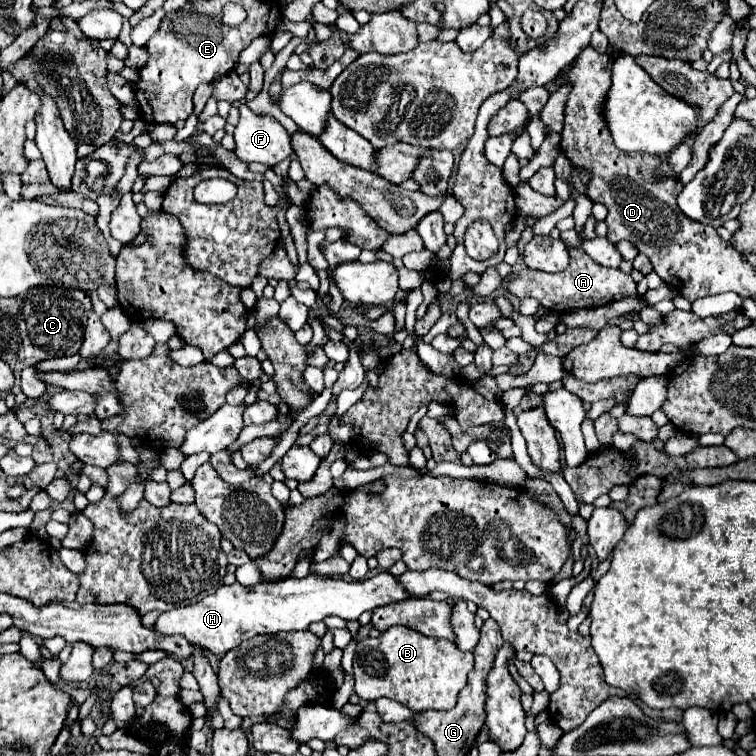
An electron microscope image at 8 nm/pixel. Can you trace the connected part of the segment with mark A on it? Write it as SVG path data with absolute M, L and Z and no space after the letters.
M569 247L569 251L571 251L571 263L565 271L559 273L545 273L535 269L517 271L511 277L511 281L505 283L507 291L513 293L517 299L535 297L547 311L557 315L583 307L609 305L611 301L619 301L625 297L637 297L637 283L631 279L631 275L625 275L619 269L605 269L597 265L583 249Z

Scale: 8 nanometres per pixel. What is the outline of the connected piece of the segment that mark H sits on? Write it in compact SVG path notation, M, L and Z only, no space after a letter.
M377 573L375 577L363 581L343 581L331 577L313 577L303 579L281 579L275 583L259 583L255 587L243 587L239 583L223 585L217 593L207 595L195 605L177 607L161 617L155 623L155 629L163 635L185 635L193 645L199 643L211 653L225 655L227 651L239 647L243 641L259 633L279 633L279 631L303 631L311 623L321 621L327 615L337 615L341 619L357 619L363 611L377 609L395 601L403 601L409 595L399 587L397 579L389 573Z

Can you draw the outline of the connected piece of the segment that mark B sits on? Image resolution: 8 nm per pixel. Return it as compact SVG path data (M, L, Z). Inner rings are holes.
M395 625L381 633L381 637L367 637L357 645L353 661L355 693L365 701L389 697L411 711L453 709L471 669L473 653L459 651L453 641L423 637L409 627Z

